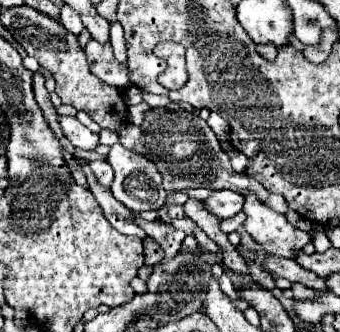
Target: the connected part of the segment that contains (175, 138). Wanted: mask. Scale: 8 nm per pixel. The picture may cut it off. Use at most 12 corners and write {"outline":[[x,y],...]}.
{"outline":[[177,103],[141,123],[135,151],[165,191],[255,193],[281,215],[283,195],[235,173],[219,139]]}

